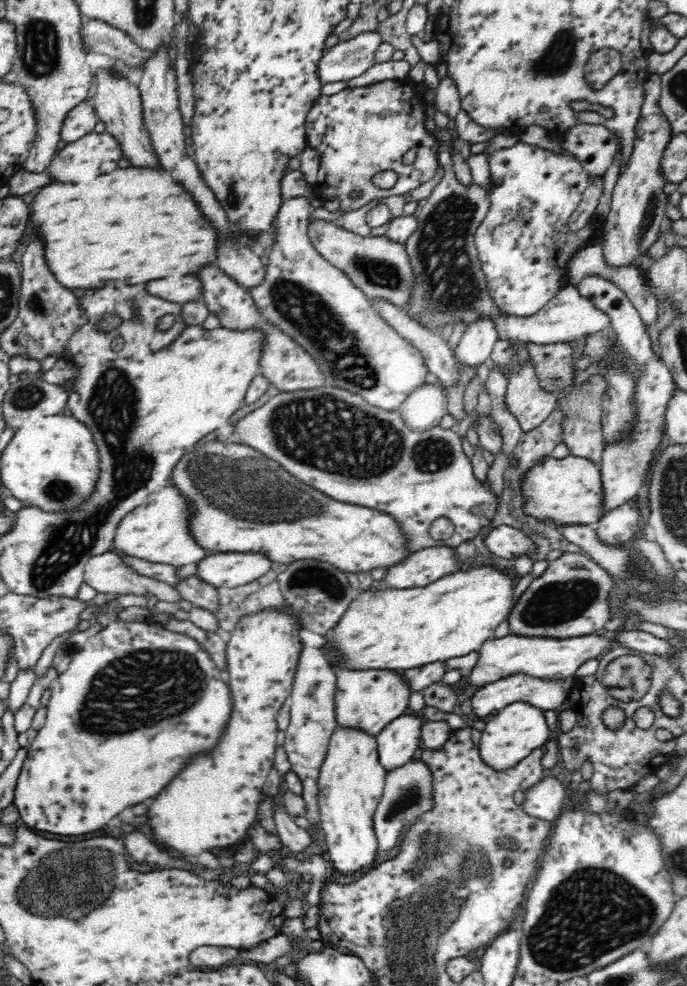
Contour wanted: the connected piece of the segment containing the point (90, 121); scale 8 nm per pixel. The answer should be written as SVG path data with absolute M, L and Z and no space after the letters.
M81 102L74 106L60 126L60 137L65 143L80 140L88 133L92 133L99 118L96 116L91 102Z

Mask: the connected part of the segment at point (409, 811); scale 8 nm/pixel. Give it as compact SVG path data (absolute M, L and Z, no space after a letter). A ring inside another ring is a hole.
M409 761L402 768L387 772L382 798L373 816L373 827L380 850L394 848L402 830L430 808L432 808L432 777L430 777L430 769L423 762Z

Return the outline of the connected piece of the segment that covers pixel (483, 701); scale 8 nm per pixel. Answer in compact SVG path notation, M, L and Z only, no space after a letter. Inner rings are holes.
M522 674L510 675L479 688L470 696L468 701L471 703L473 719L486 718L494 710L502 710L505 706L516 701L522 701L522 703L532 705L543 711L556 710L565 701L566 696L569 696L574 683L575 681L570 677L562 680L546 680Z

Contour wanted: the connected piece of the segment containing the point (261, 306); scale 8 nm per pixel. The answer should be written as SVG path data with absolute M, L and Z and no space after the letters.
M296 196L296 198L289 198L282 202L276 218L273 224L274 238L272 238L272 244L268 246L269 252L266 257L267 263L264 266L264 278L262 283L251 289L251 295L258 307L258 310L262 313L262 316L270 323L276 325L282 332L290 335L306 352L309 352L314 360L318 363L320 370L325 378L325 384L327 386L338 387L344 389L352 394L358 395L360 398L366 400L366 403L378 408L384 409L384 411L396 411L399 406L406 400L409 394L412 394L416 388L422 386L425 382L429 381L428 369L424 365L424 357L422 353L414 346L410 341L402 338L396 330L394 330L383 319L381 314L374 303L368 303L368 296L362 293L346 276L346 273L342 273L342 269L337 269L334 265L330 264L315 248L312 244L311 238L308 234L308 216L313 210L313 206L308 198L305 196Z

